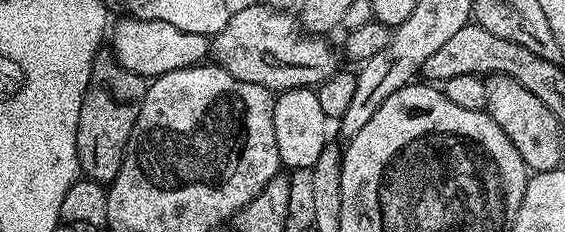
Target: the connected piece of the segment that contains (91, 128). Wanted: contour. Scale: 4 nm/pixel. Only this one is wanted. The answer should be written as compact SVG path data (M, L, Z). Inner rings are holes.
M100 52L94 57L88 90L81 103L77 123L76 148L81 173L89 180L109 184L114 180L126 153L128 138L135 125L147 81L136 73L120 67L111 53Z

